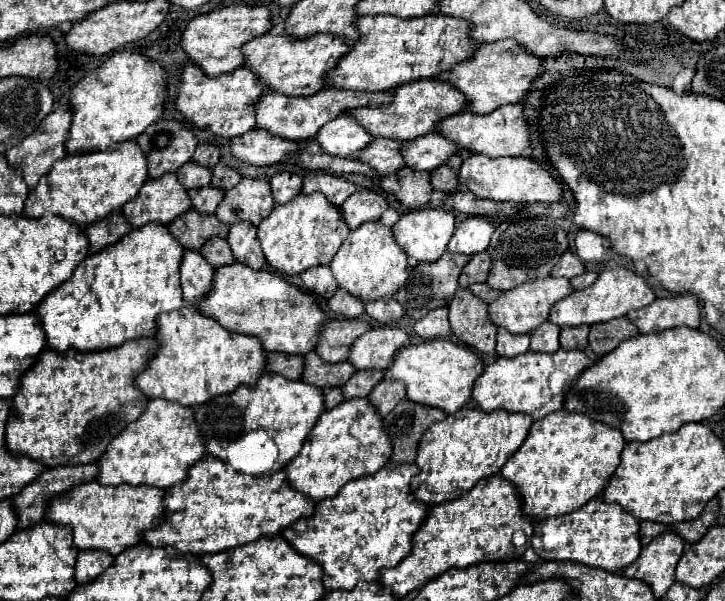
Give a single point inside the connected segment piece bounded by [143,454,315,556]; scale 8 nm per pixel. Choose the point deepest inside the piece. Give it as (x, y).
(217, 508)

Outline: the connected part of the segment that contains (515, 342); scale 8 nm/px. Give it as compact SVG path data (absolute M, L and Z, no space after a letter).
M499 328L497 334L497 354L505 358L513 358L529 352L529 334L509 334L505 328Z

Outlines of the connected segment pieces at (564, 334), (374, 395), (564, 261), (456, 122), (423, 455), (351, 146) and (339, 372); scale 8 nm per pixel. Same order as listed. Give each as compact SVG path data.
M565 326L561 328L561 348L563 350L585 350L587 336L589 336L589 326Z
M385 378L371 390L369 400L379 410L379 414L389 414L401 400L405 400L405 384Z
M565 252L559 260L559 264L553 268L553 276L563 276L563 278L575 278L579 274L585 272L585 264L579 256L575 256L573 252Z
M509 104L501 106L491 114L479 116L469 110L463 114L455 114L451 118L445 118L439 122L439 134L457 142L459 146L467 148L473 154L485 154L489 158L499 158L499 156L521 156L525 148L531 146L531 128L525 116L525 106L523 104Z
M465 406L457 414L433 424L419 442L415 460L419 474L411 480L413 496L435 506L469 492L481 478L489 478L501 470L509 456L513 456L527 438L531 424L533 418L525 414L513 414L505 410L485 412L471 406Z
M339 116L327 122L315 138L327 154L341 158L355 158L363 148L367 148L375 138L351 116Z
M309 352L305 356L305 372L301 380L319 388L343 386L353 374L355 368L351 366L351 362L321 362L321 358L317 358L317 352Z

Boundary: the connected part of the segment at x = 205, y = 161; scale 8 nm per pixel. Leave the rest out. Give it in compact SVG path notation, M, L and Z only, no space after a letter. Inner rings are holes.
M199 144L195 154L193 154L193 162L201 162L201 166L209 166L213 168L219 162L221 154L213 144Z

